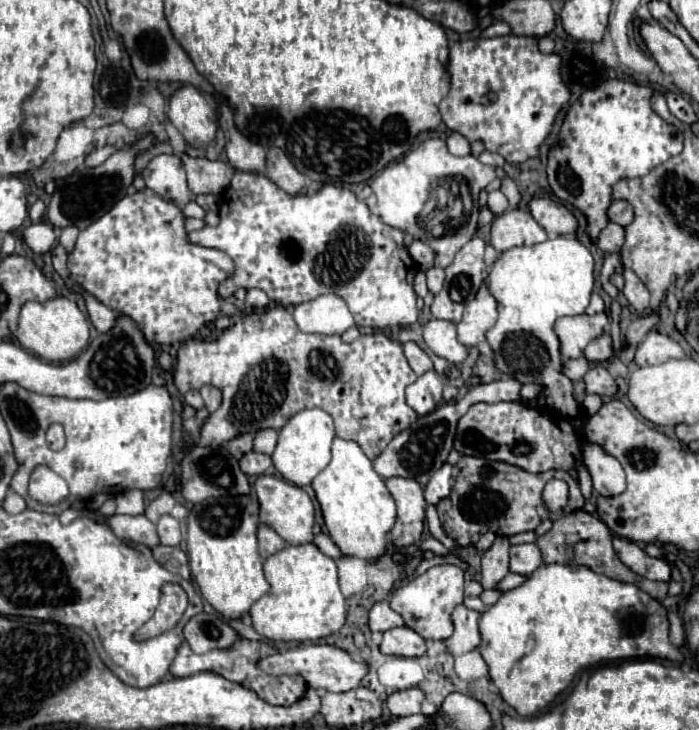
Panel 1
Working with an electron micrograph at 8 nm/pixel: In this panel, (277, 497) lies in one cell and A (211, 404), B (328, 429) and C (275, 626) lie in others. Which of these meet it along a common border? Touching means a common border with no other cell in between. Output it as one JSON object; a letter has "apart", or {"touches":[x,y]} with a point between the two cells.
{"A":"apart","B":{"touches":[288,480]},"C":{"touches":[299,544]}}

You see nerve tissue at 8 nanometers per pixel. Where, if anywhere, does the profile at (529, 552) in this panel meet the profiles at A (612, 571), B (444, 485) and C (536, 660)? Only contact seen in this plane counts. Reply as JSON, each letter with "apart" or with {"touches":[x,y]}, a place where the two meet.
{"A":{"touches":[540,552]},"B":"apart","C":{"touches":[535,569]}}

